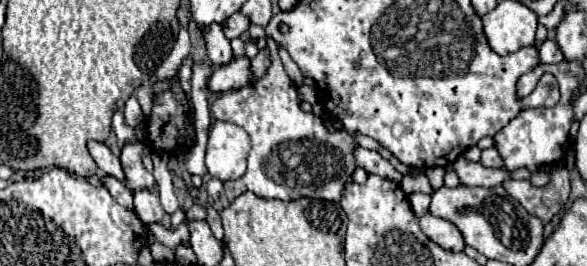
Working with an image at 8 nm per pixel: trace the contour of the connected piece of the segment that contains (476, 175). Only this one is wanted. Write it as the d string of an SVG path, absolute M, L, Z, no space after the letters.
M457 157L457 161L445 169L455 171L461 179L461 185L467 185L467 187L495 187L495 185L501 185L505 179L529 179L531 177L529 169L517 169L513 173L505 169L487 169L481 163L467 161L465 157Z

